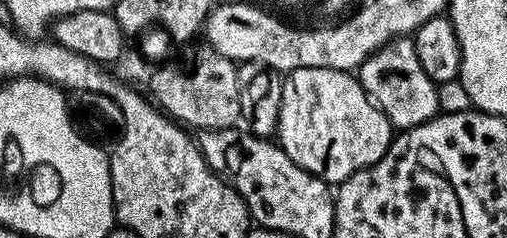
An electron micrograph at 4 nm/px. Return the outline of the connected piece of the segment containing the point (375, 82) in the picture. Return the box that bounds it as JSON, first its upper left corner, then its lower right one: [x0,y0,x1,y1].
[358,37,438,132]

